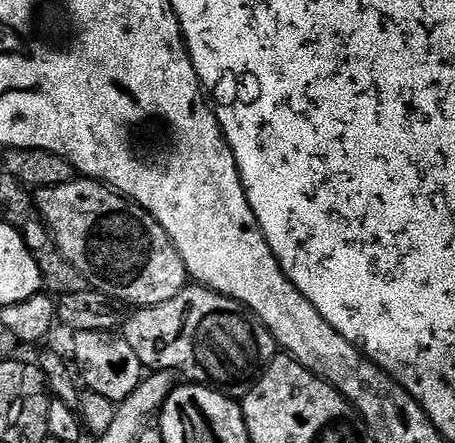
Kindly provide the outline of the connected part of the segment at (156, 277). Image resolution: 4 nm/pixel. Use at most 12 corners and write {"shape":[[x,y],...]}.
{"shape":[[98,179],[40,187],[60,253],[132,308],[189,276],[163,226]]}

